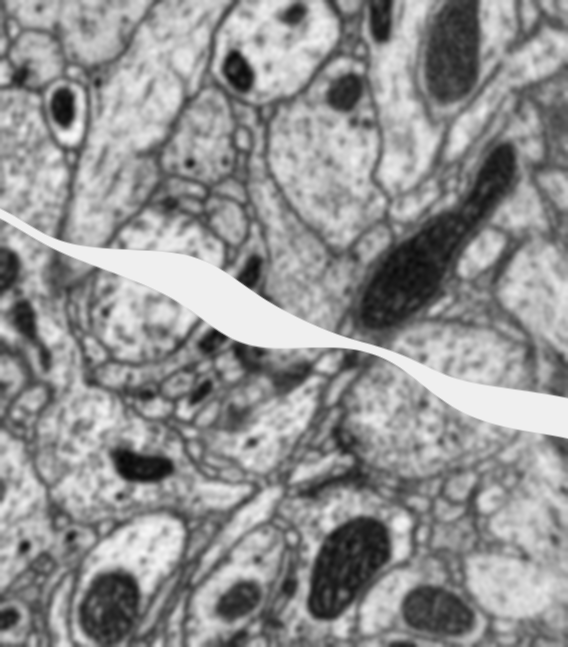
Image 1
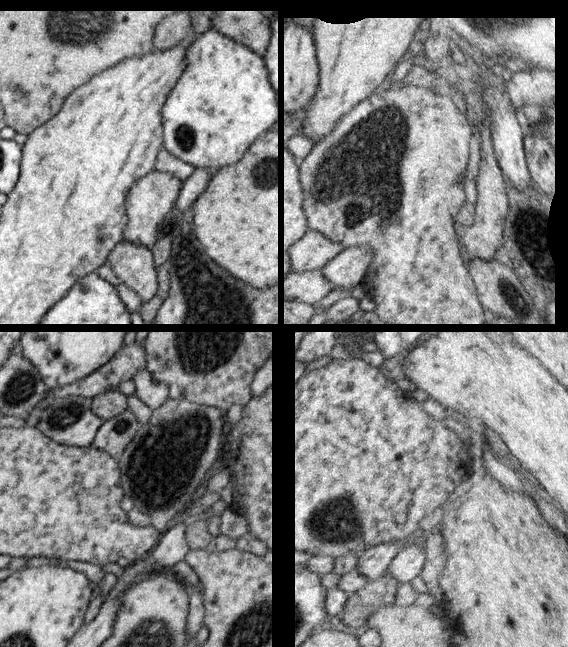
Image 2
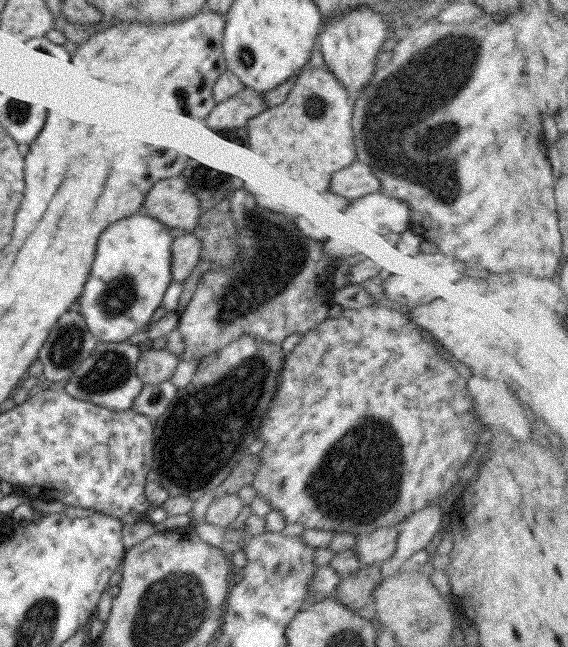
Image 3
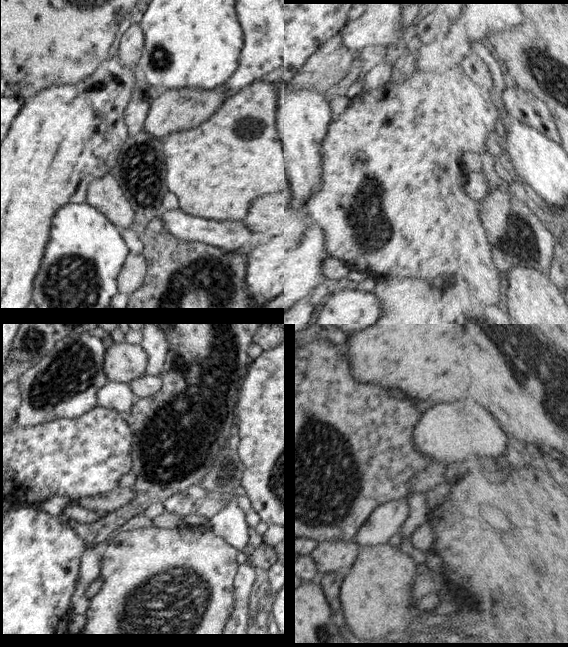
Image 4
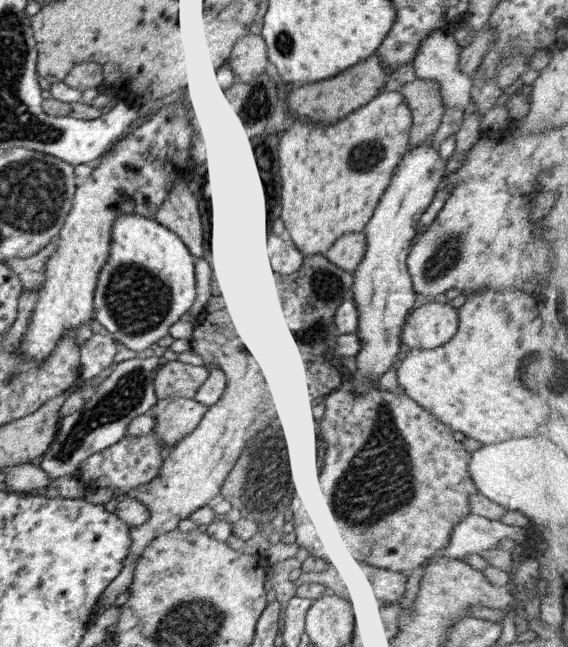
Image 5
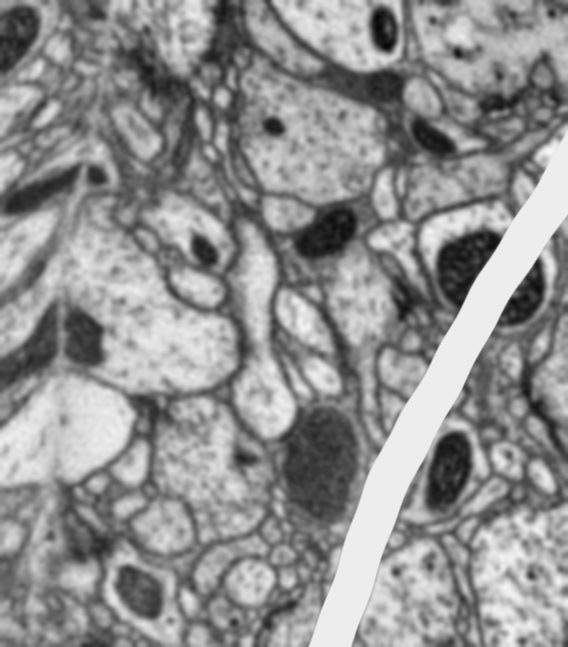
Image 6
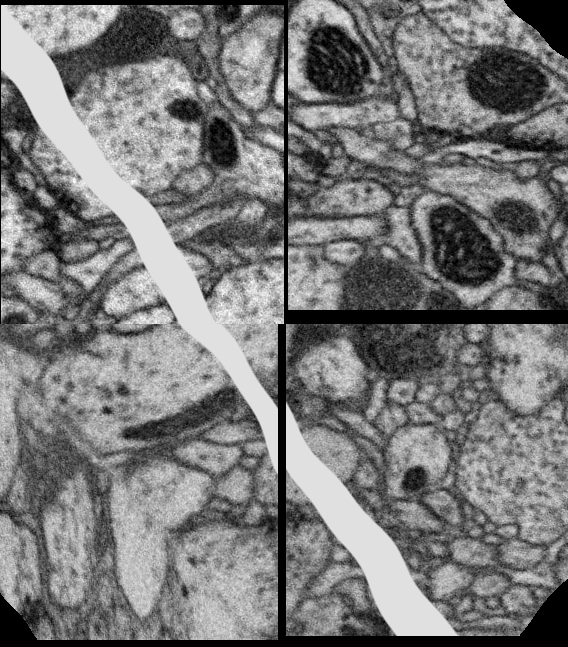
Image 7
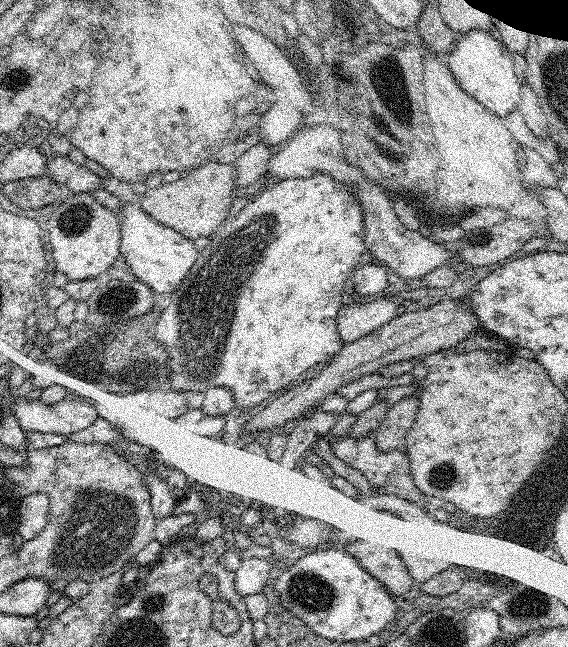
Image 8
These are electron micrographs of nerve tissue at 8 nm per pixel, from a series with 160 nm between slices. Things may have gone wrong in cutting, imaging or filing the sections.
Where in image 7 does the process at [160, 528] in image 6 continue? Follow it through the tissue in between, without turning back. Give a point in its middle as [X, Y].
[326, 455]

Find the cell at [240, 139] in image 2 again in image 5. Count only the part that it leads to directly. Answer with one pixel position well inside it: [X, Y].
[320, 18]

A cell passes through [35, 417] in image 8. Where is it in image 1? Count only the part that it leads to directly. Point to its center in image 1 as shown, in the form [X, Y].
[234, 595]

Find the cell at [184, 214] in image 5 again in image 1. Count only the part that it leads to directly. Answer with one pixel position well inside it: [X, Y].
[226, 218]

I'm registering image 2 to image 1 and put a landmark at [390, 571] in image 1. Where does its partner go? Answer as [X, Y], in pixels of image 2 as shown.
[320, 637]

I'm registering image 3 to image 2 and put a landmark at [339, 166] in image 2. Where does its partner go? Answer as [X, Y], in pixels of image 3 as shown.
[403, 95]

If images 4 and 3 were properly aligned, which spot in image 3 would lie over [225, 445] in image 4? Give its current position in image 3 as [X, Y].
[246, 447]

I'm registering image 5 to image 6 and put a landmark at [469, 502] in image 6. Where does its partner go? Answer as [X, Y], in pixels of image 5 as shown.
[133, 490]

